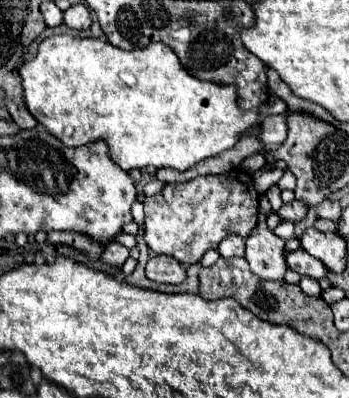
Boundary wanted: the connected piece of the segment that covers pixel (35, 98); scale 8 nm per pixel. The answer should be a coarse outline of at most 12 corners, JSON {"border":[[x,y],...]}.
{"border":[[49,36],[23,100],[69,148],[187,170],[235,146],[275,96],[189,76],[161,42]]}

